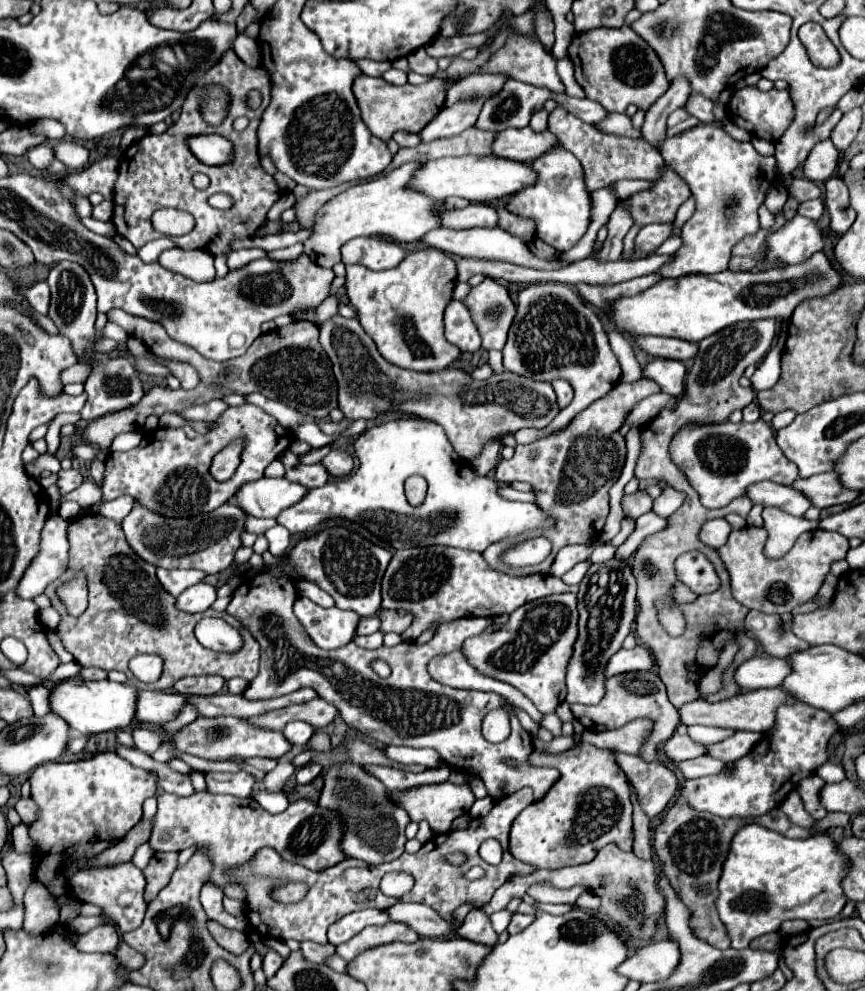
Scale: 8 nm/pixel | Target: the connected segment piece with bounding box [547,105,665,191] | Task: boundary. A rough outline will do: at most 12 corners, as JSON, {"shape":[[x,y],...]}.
{"shape":[[561,105],[559,143],[591,191],[619,179],[657,181],[665,161],[641,139],[603,133]]}

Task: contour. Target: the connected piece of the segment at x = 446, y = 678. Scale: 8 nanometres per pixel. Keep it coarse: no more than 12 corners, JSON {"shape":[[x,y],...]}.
{"shape":[[463,651],[431,661],[431,677],[457,689],[493,691],[541,721],[537,707],[509,683],[479,673]]}

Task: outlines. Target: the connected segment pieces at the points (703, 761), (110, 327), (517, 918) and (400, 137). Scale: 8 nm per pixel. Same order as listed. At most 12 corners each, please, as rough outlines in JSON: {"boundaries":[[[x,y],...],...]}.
{"boundaries":[[[711,755],[679,763],[685,779],[721,773],[725,763]],[[107,322],[102,330],[104,337],[126,343],[129,335],[121,327]],[[515,913],[509,933],[515,935],[533,923],[533,915]],[[397,131],[393,139],[399,147],[417,147],[421,135]]]}

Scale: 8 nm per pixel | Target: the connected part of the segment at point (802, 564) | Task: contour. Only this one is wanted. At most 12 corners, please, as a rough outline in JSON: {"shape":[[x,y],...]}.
{"shape":[[759,527],[731,531],[719,555],[733,597],[789,613],[821,589],[849,541],[803,533],[779,561]]}

